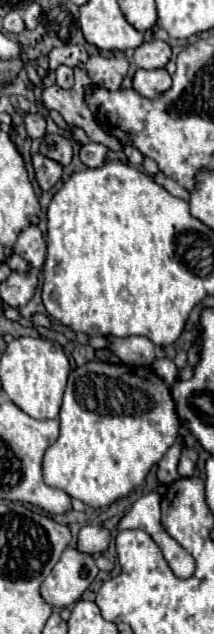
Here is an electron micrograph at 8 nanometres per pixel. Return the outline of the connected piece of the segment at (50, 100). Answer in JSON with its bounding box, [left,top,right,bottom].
[43,69,123,151]

